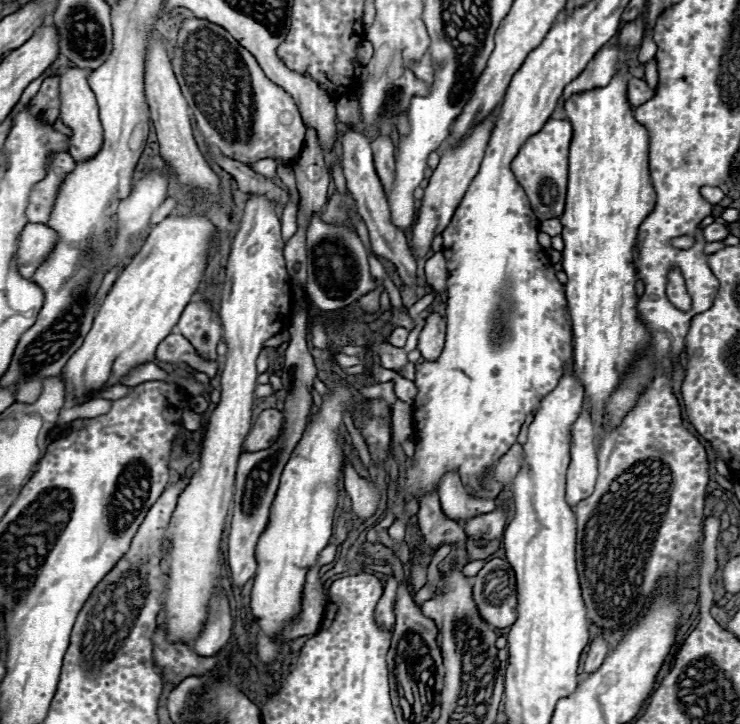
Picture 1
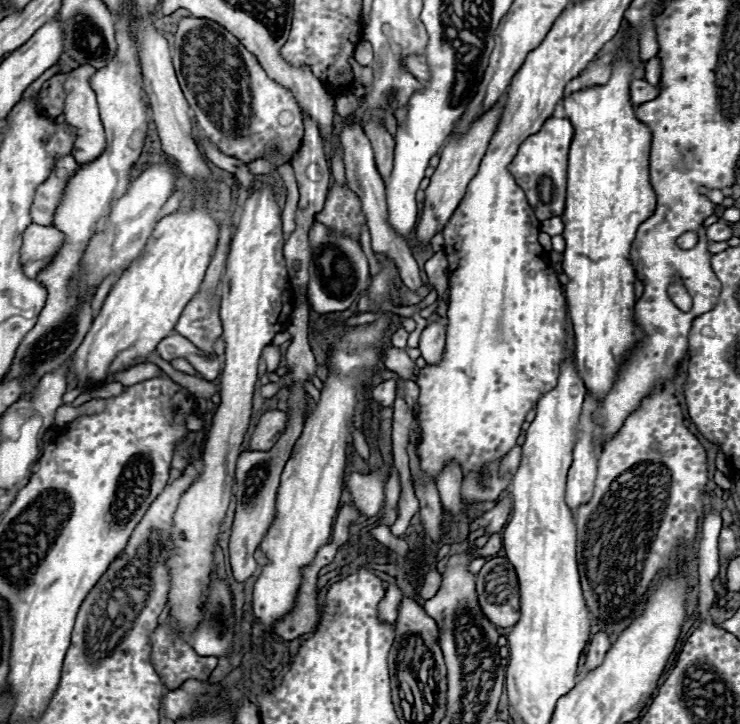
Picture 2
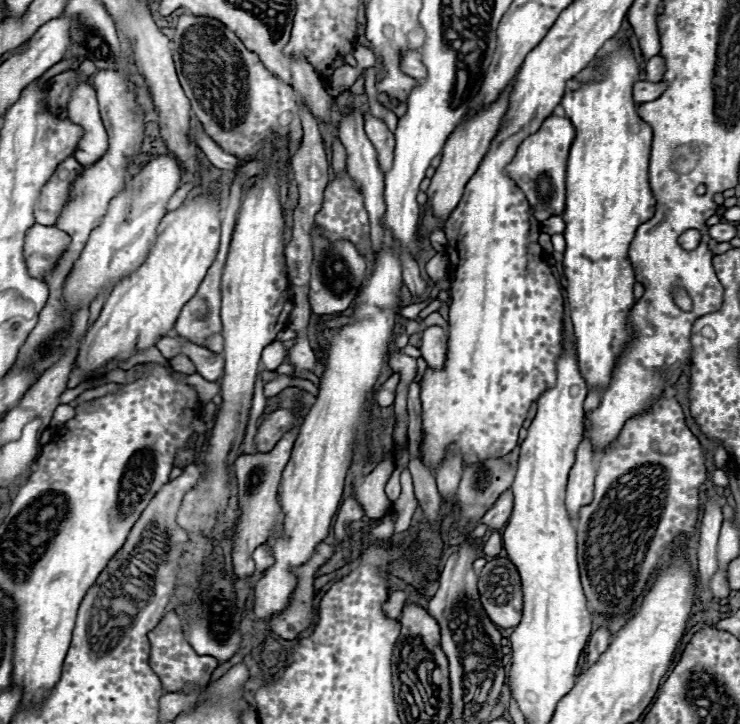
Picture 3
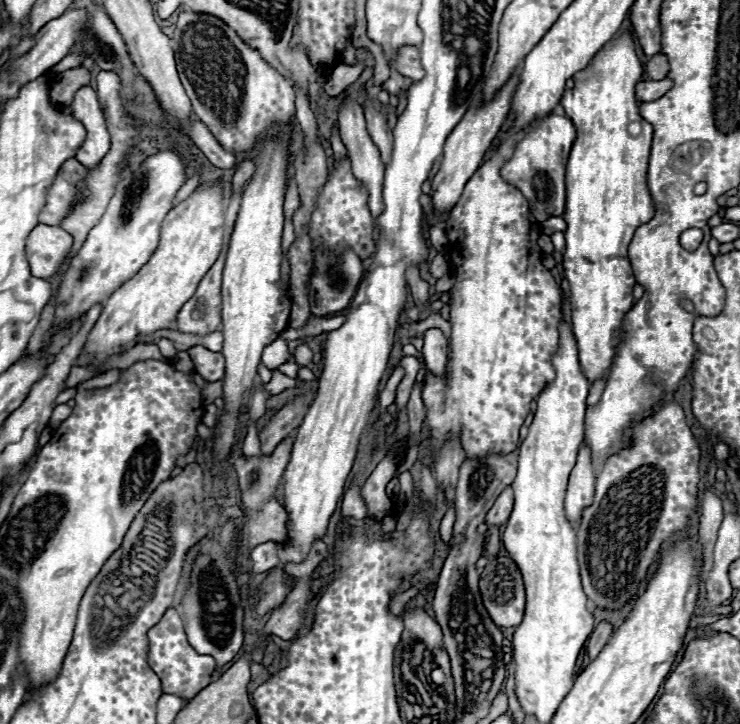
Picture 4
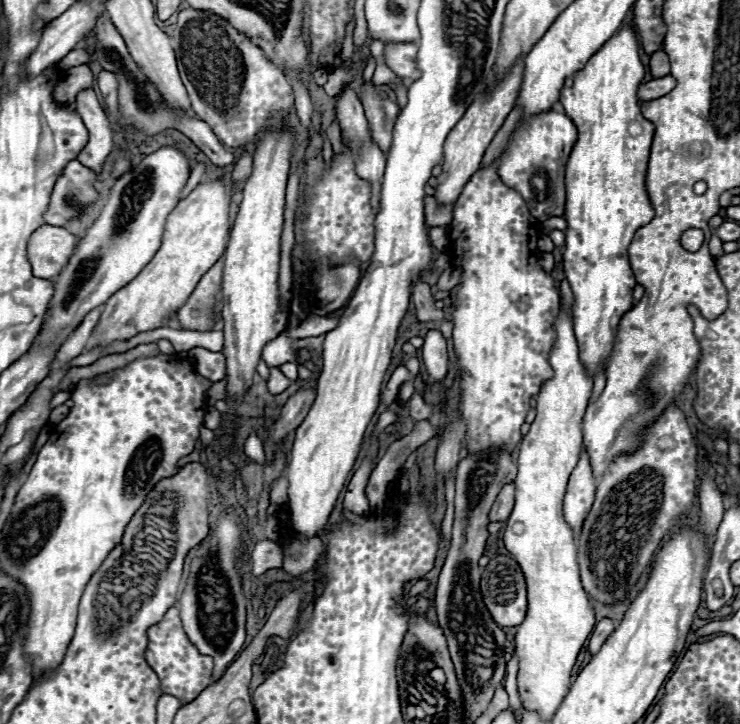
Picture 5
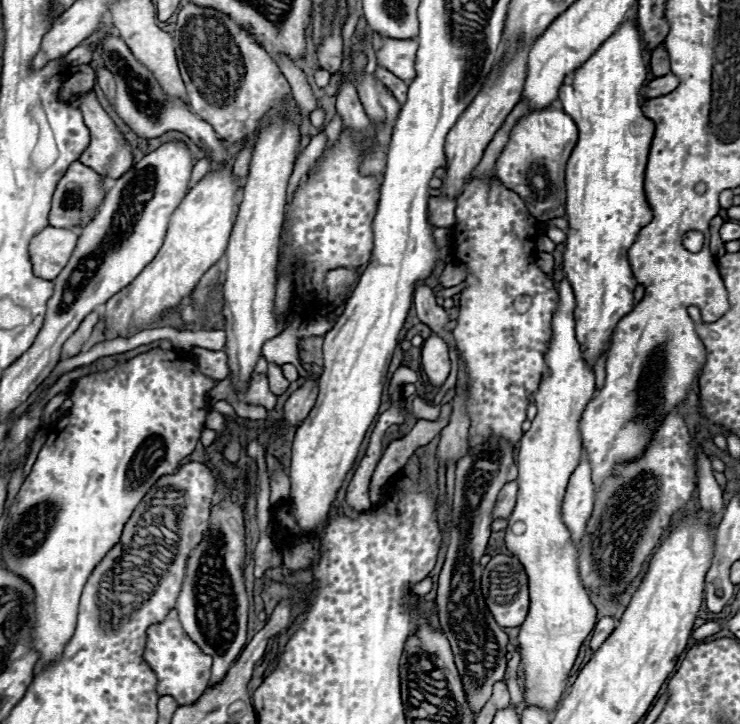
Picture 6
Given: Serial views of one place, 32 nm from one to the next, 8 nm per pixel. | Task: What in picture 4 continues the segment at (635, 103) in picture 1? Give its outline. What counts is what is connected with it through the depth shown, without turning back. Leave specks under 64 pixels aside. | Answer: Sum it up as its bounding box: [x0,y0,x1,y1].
[636,78,672,102]

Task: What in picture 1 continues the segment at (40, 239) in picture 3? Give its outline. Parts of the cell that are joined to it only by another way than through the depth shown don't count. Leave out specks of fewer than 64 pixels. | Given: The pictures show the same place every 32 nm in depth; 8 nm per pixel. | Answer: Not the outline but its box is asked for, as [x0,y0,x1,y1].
[16,224,58,278]

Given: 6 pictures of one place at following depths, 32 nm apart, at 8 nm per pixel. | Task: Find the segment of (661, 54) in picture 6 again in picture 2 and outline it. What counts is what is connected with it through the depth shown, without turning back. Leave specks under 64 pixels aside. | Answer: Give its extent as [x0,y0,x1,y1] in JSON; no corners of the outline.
[646,58,660,84]

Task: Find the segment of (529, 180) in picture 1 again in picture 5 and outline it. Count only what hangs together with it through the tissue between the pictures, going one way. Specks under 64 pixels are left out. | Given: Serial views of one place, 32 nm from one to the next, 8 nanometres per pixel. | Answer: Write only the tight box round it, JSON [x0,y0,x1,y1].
[498,110,576,222]

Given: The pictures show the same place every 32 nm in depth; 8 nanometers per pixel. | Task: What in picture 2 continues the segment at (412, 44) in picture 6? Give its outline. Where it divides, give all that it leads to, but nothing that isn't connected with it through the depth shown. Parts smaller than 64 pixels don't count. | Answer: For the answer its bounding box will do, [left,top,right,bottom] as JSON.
[406,56,430,80]

